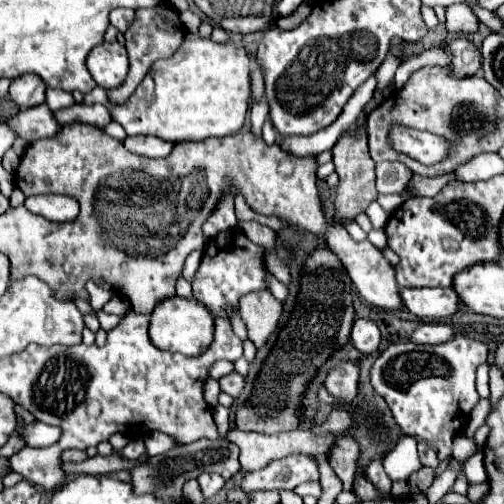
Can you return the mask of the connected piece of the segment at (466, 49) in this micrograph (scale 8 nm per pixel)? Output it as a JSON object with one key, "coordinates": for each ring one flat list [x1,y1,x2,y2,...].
{"coordinates":[[451,40,443,48,453,56,449,62,451,74,459,78,481,74,481,52,469,40]]}

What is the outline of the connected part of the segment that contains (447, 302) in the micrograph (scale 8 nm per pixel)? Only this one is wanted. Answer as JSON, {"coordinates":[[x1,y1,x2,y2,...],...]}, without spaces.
{"coordinates":[[401,288,405,308,419,318,453,316,461,300,453,288]]}

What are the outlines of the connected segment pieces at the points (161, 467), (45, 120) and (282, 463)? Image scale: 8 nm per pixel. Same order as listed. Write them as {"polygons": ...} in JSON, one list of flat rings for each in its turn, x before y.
{"polygons":[[[197,440,193,444,187,444,185,448,171,448,167,454,153,456,149,464,141,464,141,468,131,470,133,476,133,488,137,492,153,492,155,496,161,496,163,500,181,500,181,488,187,480,197,478,201,472,217,472,225,480,229,480,233,474,241,470,239,464,239,448,231,444,229,440]],[[39,104,33,108,19,110,5,124,25,142,49,138,49,136,55,136,55,132,59,132,59,124,55,122,53,112,49,110,47,104]],[[287,456,285,460,277,460,263,470,249,472,241,488,245,492,253,490,293,490,303,482,319,480,319,470,309,460,309,456]]]}

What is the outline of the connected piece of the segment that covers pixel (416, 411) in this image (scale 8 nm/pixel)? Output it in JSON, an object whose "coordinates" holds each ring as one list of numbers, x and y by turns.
{"coordinates":[[457,334,455,338,457,340,447,340,437,346,421,346,421,344,413,344,413,342,391,344,375,360,375,364,371,368,371,384,373,384,375,392,381,394,385,398,385,402,389,404,399,428,405,434,425,438,425,442,439,452,441,460,451,458,451,442,457,436,457,432,467,426,469,414,475,408,475,404,479,402,479,394,475,390,475,370,479,364,487,362,487,352,489,352,487,344,481,340,475,340,475,338,469,338,463,334]]}

